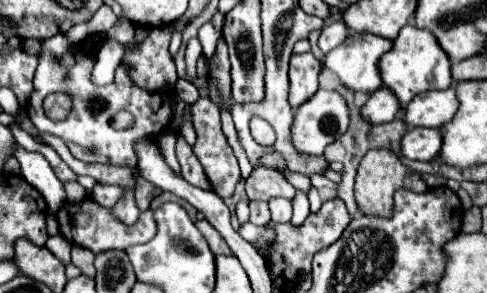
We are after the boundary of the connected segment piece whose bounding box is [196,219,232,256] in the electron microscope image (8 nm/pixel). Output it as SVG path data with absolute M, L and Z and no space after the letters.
M205 219L198 220L196 222L196 226L198 226L198 230L202 232L202 236L206 238L206 242L208 242L208 246L210 250L212 250L212 254L224 254L224 256L232 256L232 252L228 250L228 244L226 244L226 240L222 240L222 236L206 222Z

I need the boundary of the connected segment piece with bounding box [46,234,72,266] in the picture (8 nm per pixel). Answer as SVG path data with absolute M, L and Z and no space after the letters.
M60 234L54 236L54 238L48 238L46 248L48 248L54 256L58 256L58 260L64 260L64 266L70 264L70 250L72 250L72 244L70 244L66 238L62 238Z

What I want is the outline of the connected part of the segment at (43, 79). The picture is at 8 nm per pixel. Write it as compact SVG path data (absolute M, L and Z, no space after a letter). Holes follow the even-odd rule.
M56 34L42 42L40 64L34 74L34 90L30 94L30 108L28 108L28 116L30 116L32 124L40 132L48 132L48 134L62 138L66 142L66 146L70 148L72 156L78 160L136 166L138 158L136 158L132 144L138 138L156 138L160 132L166 130L166 126L172 118L172 100L164 92L146 92L146 90L138 88L136 84L132 84L132 80L128 78L128 74L122 66L118 66L116 78L112 84L94 86L90 82L90 72L94 68L94 60L90 60L88 56L82 56L78 60L78 64L68 74L64 74L64 70L58 66L58 58L62 54L66 54L70 48L72 48L72 44L64 34ZM50 92L68 92L74 100L74 108L64 122L52 122L50 118L46 118L46 114L42 110L42 100ZM120 110L130 110L134 114L134 124L130 128L116 130L112 126L112 118Z

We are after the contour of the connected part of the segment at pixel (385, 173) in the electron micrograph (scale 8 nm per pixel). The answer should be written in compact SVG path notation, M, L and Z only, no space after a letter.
M384 148L370 150L360 162L360 168L356 174L356 184L354 184L354 198L356 198L360 212L368 214L368 216L378 216L378 218L390 218L392 216L392 194L398 188L406 188L412 192L428 190L426 184L422 182L420 174L402 166L396 154L392 154L390 150L384 150Z

